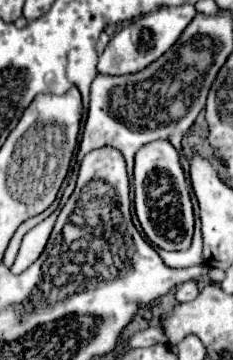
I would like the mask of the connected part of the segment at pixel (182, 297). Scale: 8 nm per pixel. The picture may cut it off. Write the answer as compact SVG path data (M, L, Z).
M187 281L187 283L183 283L183 285L179 285L177 287L177 291L175 291L175 299L179 301L179 303L185 303L185 301L193 301L195 297L197 297L197 283L195 281Z

